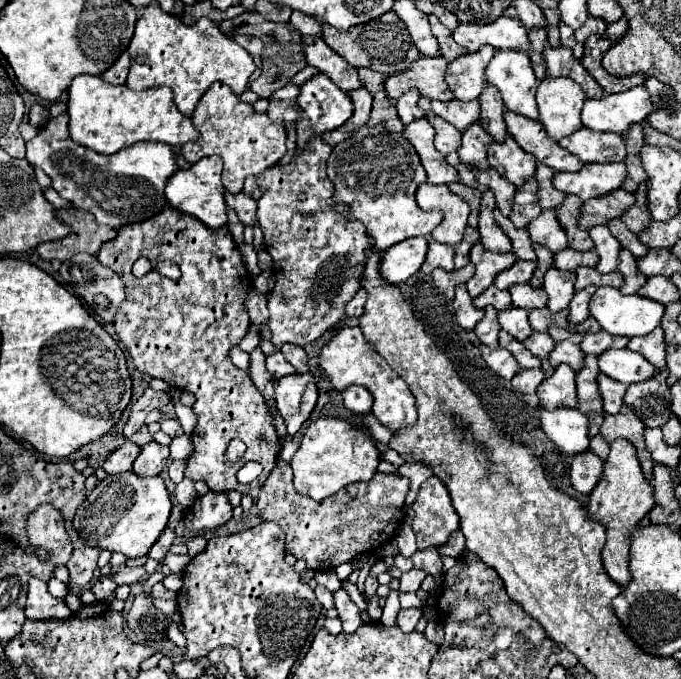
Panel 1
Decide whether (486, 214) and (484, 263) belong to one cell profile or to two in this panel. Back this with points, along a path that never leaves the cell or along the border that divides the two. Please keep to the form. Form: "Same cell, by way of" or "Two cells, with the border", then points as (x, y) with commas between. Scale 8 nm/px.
Two cells, with the border (480, 242), (487, 249), (490, 249), (490, 252), (512, 252)

